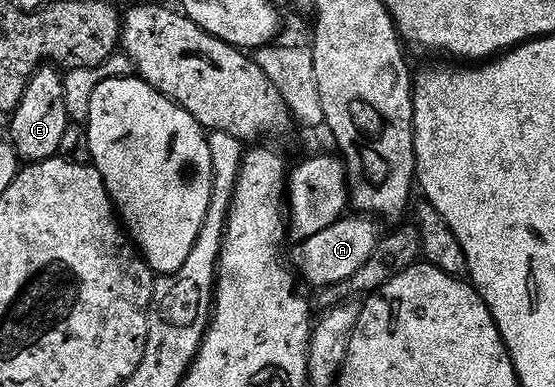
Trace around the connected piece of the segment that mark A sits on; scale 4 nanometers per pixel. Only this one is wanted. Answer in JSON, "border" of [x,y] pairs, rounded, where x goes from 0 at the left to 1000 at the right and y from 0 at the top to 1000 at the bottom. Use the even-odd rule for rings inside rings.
{"border":[[[636,550],[604,571],[604,581],[593,584],[591,592],[568,602],[568,612],[541,620],[537,638],[542,641],[528,659],[530,674],[535,677],[533,708],[548,729],[551,721],[564,747],[623,731],[632,716],[640,716],[640,705],[647,705],[647,695],[654,695],[654,682],[668,664],[668,654],[676,654],[679,625],[690,615],[690,597],[677,581],[681,584],[670,563]]]}

